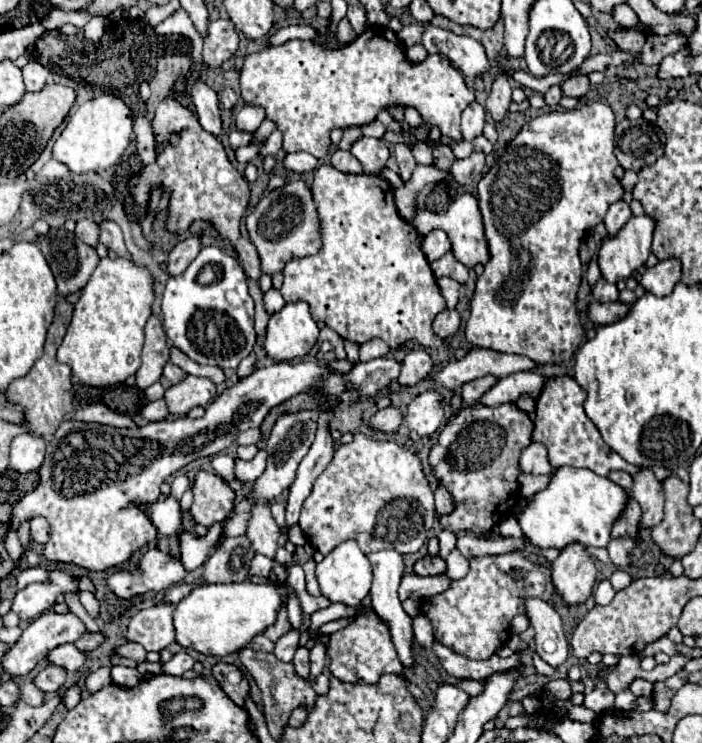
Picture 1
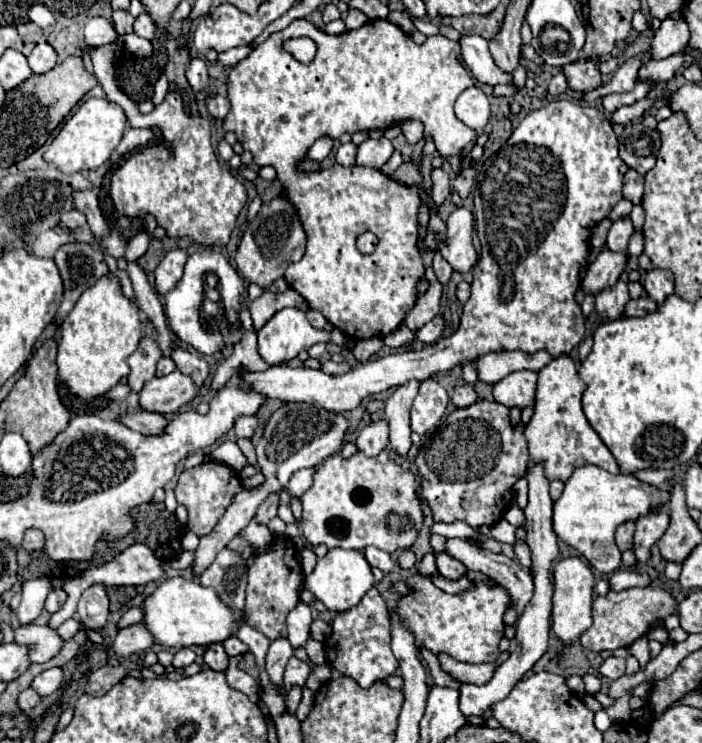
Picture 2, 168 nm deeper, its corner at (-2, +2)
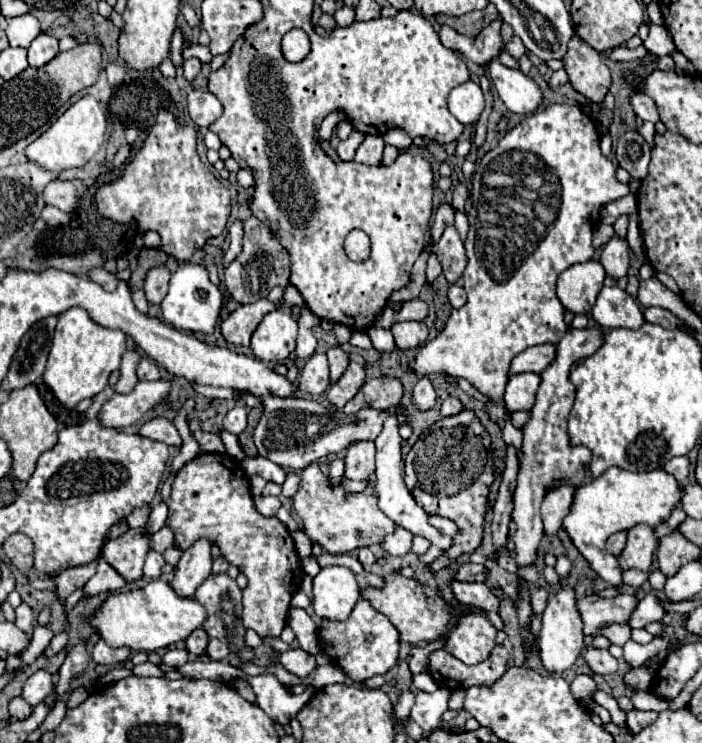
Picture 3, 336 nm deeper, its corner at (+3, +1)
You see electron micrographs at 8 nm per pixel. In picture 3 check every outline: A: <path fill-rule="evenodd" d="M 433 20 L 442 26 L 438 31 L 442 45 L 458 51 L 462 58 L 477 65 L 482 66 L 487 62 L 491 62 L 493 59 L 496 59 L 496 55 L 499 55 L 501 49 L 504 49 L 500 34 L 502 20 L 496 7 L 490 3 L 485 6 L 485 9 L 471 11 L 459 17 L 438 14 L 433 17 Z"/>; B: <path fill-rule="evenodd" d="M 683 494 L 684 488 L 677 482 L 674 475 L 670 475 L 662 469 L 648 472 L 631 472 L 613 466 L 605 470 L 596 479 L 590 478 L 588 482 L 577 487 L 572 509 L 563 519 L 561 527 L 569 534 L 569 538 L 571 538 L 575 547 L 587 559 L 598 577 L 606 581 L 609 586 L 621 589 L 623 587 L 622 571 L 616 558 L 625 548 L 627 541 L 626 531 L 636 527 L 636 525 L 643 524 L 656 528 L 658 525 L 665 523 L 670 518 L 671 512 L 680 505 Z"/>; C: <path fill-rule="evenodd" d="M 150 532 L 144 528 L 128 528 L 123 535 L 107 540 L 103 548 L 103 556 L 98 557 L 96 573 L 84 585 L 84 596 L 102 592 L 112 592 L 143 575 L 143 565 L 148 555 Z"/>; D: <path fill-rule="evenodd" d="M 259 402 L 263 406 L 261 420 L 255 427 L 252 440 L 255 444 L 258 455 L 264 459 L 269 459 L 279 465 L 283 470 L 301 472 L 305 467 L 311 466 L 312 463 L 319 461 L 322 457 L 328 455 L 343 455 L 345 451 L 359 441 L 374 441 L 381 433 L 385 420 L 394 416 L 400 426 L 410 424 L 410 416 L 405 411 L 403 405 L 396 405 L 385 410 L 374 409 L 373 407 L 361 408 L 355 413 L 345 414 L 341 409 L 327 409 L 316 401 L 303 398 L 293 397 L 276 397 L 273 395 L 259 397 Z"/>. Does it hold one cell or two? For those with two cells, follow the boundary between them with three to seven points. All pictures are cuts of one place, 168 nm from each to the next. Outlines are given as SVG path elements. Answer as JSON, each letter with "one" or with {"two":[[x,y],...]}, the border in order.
{"A":{"two":[[499,18],[497,17],[489,22],[475,36],[460,34],[447,24],[442,26]]},"B":{"two":[[625,531],[618,530],[614,532],[604,544],[605,549],[615,558]]},"C":{"two":[[103,556],[115,569],[128,581]]},"D":"one"}

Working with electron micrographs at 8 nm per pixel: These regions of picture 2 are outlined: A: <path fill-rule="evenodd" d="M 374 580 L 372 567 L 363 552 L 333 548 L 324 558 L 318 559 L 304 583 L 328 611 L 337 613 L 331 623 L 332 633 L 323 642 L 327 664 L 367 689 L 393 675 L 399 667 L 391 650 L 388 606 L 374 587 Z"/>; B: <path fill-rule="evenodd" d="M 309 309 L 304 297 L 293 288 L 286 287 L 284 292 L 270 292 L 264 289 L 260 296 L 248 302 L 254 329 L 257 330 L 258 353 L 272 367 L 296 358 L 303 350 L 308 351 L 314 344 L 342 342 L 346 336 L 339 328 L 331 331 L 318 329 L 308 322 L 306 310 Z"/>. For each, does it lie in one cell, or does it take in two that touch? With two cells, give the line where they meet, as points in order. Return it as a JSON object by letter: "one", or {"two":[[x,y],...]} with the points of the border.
{"A":{"two":[[373,587],[354,605],[337,613]]},"B":{"two":[[305,311],[299,307],[286,306],[279,309],[257,331]]}}

